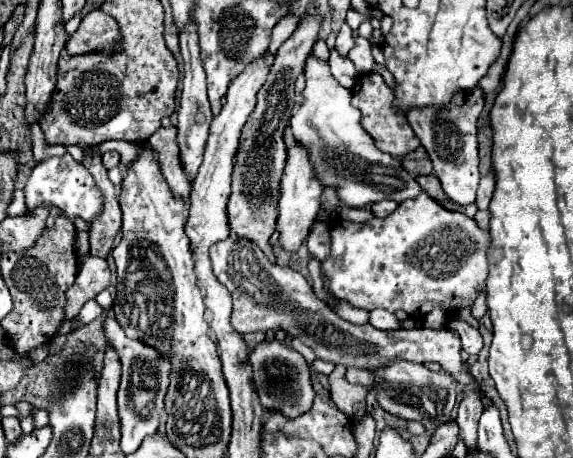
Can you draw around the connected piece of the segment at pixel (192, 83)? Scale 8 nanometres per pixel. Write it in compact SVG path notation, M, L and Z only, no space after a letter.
M187 22L185 28L179 34L181 40L181 56L185 64L185 76L183 76L183 90L181 90L181 100L179 100L179 110L177 110L177 144L181 150L181 164L187 180L193 184L195 174L201 166L203 160L203 150L205 142L209 136L209 124L211 124L211 108L207 100L207 88L205 88L205 70L199 58L199 38L197 38L197 26L195 22Z

